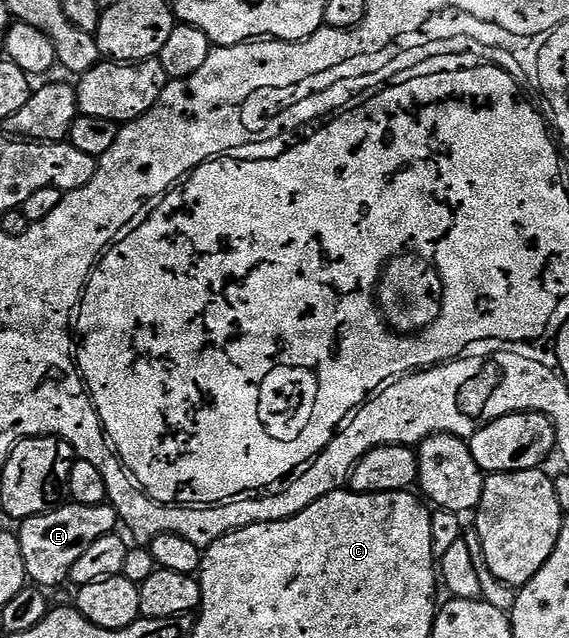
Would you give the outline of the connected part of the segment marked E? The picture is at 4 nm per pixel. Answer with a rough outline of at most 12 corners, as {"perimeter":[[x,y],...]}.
{"perimeter":[[61,503],[19,525],[29,581],[70,566],[118,528],[116,509]]}

